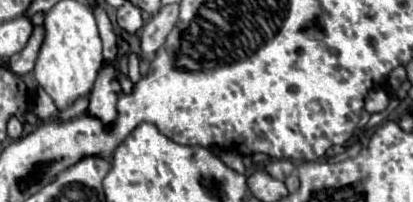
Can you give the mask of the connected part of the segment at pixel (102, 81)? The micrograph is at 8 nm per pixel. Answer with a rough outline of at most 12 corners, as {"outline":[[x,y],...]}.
{"outline":[[118,37],[116,59],[98,69],[88,115],[110,129],[122,95],[120,59],[130,45]]}

